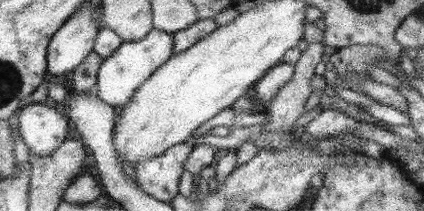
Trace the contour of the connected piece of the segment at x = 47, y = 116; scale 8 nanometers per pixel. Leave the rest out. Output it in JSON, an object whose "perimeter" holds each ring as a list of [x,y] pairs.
{"perimeter":[[[31,103],[21,108],[18,130],[36,155],[54,155],[72,135],[72,122],[45,103]]]}

